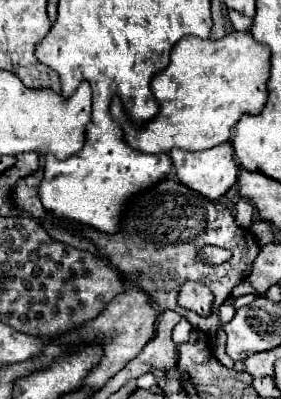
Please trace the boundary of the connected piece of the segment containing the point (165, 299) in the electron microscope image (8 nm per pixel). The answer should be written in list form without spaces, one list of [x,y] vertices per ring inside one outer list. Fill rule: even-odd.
[[[163,179],[147,187],[145,191],[133,195],[121,213],[121,223],[117,233],[109,235],[85,225],[73,225],[73,229],[81,237],[91,241],[99,253],[105,253],[105,257],[109,257],[111,263],[127,279],[135,279],[135,283],[153,301],[157,311],[173,309],[183,317],[187,317],[191,325],[201,329],[203,333],[215,333],[219,329],[217,307],[231,295],[231,289],[237,283],[249,277],[251,263],[259,253],[259,245],[253,233],[249,229],[241,229],[235,225],[235,217],[227,205],[219,201],[209,201],[199,193],[195,195],[195,191],[191,191],[189,187],[173,179]],[[201,245],[217,245],[217,247],[229,249],[233,251],[233,257],[227,263],[221,263],[215,267],[203,265],[199,259],[195,259],[195,251]],[[187,281],[197,281],[211,289],[215,299],[213,299],[213,311],[209,317],[201,317],[189,309],[179,307],[177,303],[179,287],[185,285]]]

